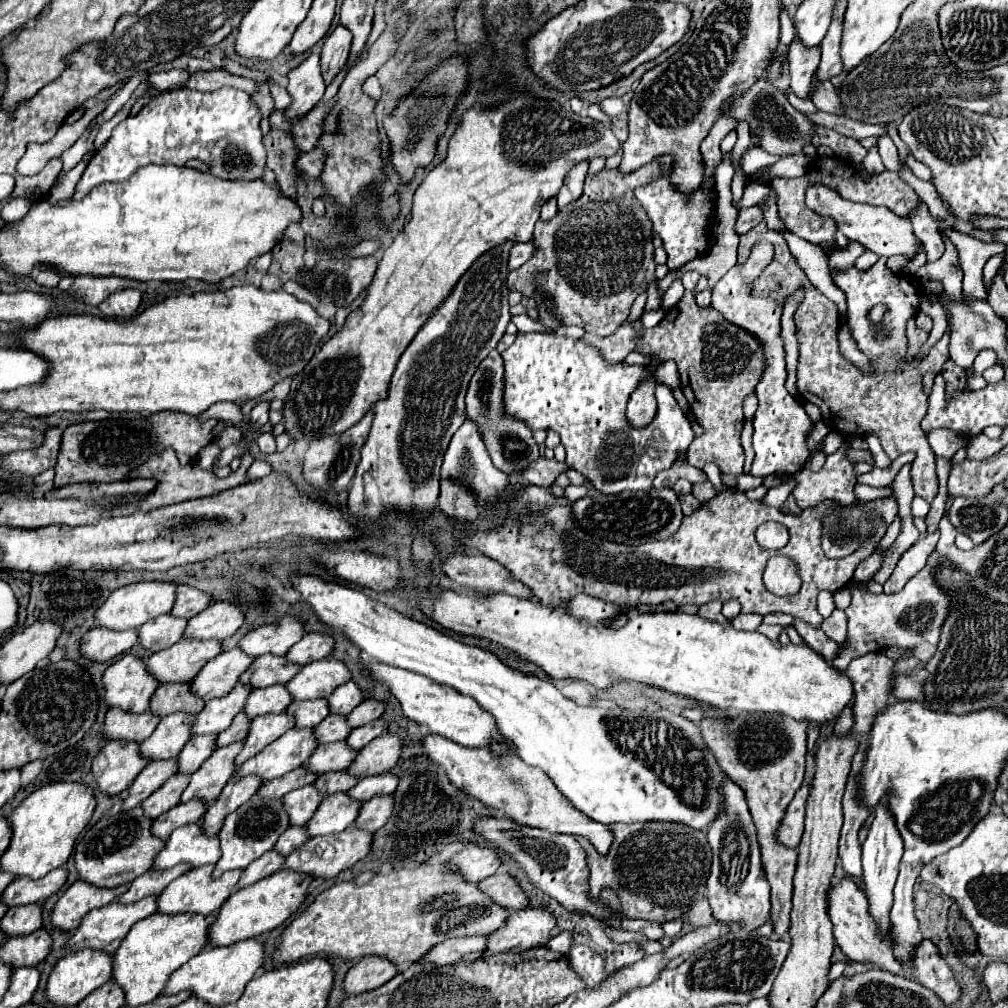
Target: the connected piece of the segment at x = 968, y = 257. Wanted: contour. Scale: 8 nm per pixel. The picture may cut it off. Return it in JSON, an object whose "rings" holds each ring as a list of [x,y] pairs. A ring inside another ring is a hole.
{"rings":[[[946,229],[946,233],[952,239],[952,243],[958,247],[958,253],[960,253],[960,265],[964,271],[964,291],[968,295],[974,295],[974,297],[986,301],[988,291],[982,283],[984,263],[992,255],[1004,253],[1006,245],[1004,243],[990,243],[988,245],[988,243],[982,243],[974,237],[968,237],[960,231],[952,231],[952,229]]]}

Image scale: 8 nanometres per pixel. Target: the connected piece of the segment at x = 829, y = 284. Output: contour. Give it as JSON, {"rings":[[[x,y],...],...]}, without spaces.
{"rings":[[[788,231],[784,233],[784,239],[788,243],[788,249],[792,251],[792,257],[796,259],[798,267],[802,269],[802,273],[808,277],[808,281],[816,289],[820,289],[828,299],[832,299],[838,305],[840,317],[844,319],[846,317],[846,297],[832,281],[830,271],[828,271],[828,261],[826,261],[826,255],[822,253],[822,249],[818,245],[810,245],[808,241],[802,241],[794,233],[790,235]]]}

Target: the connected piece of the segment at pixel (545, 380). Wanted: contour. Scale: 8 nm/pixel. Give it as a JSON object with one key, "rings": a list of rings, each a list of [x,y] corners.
{"rings":[[[516,333],[516,341],[502,353],[502,359],[504,359],[504,369],[506,369],[506,377],[504,377],[504,407],[510,415],[526,421],[532,429],[554,429],[556,433],[560,433],[560,439],[562,439],[562,445],[566,447],[566,463],[570,467],[574,467],[578,473],[586,475],[594,489],[604,493],[604,495],[614,495],[614,493],[622,493],[622,491],[650,491],[652,489],[652,481],[656,477],[658,471],[662,469],[668,469],[672,465],[672,459],[676,457],[676,451],[686,451],[688,443],[694,439],[694,433],[692,429],[688,427],[688,419],[686,415],[680,411],[676,399],[672,397],[672,391],[670,387],[666,385],[656,385],[656,399],[658,399],[658,413],[654,417],[654,421],[646,427],[634,427],[628,423],[626,419],[626,403],[628,403],[628,397],[630,393],[636,389],[636,385],[640,385],[640,381],[644,381],[650,373],[646,371],[646,367],[640,367],[640,365],[626,365],[626,363],[608,363],[608,361],[602,361],[602,355],[596,347],[592,345],[584,345],[582,339],[572,339],[572,337],[552,337],[552,335],[542,335],[542,333]]]}

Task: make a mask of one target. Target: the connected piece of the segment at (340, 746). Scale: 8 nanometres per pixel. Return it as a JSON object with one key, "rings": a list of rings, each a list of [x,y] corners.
{"rings":[[[346,741],[326,743],[326,745],[318,745],[318,749],[312,753],[308,763],[304,765],[318,775],[326,771],[340,771],[352,765],[352,761],[356,759],[356,753],[358,753],[356,749],[348,749]]]}

